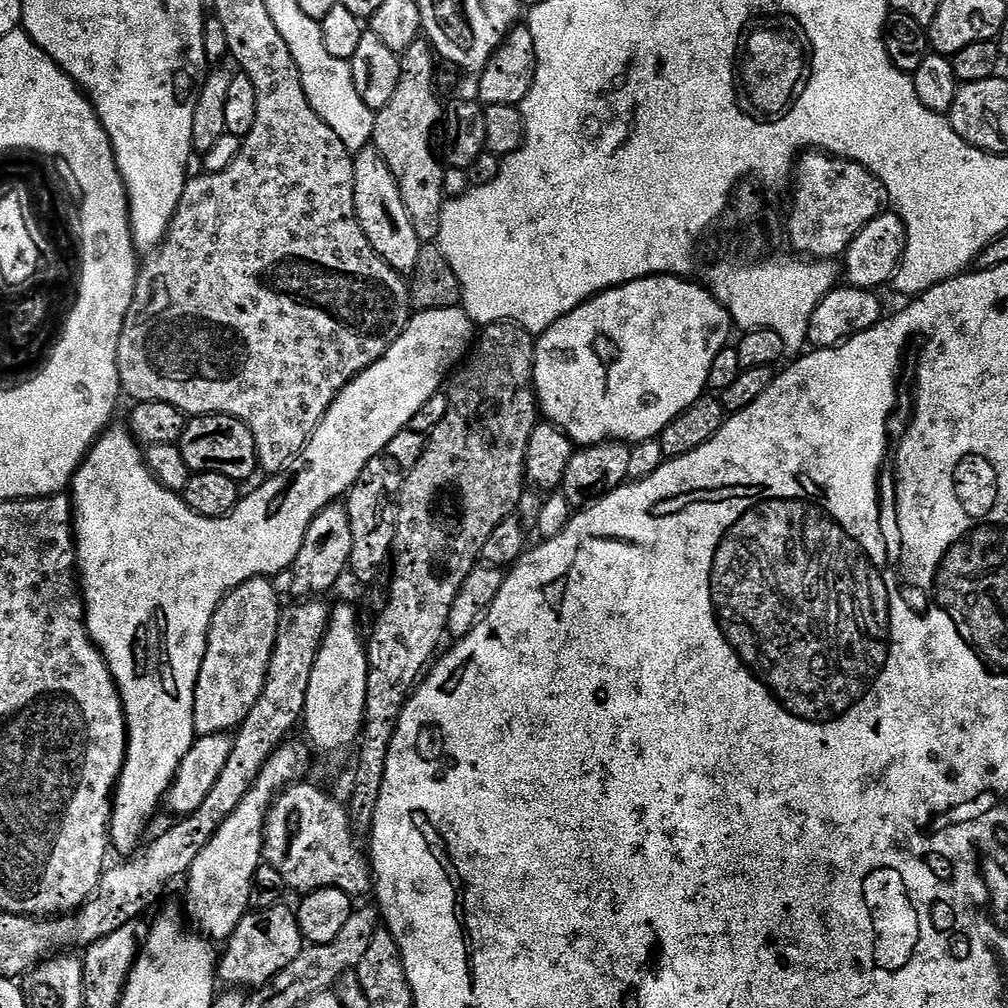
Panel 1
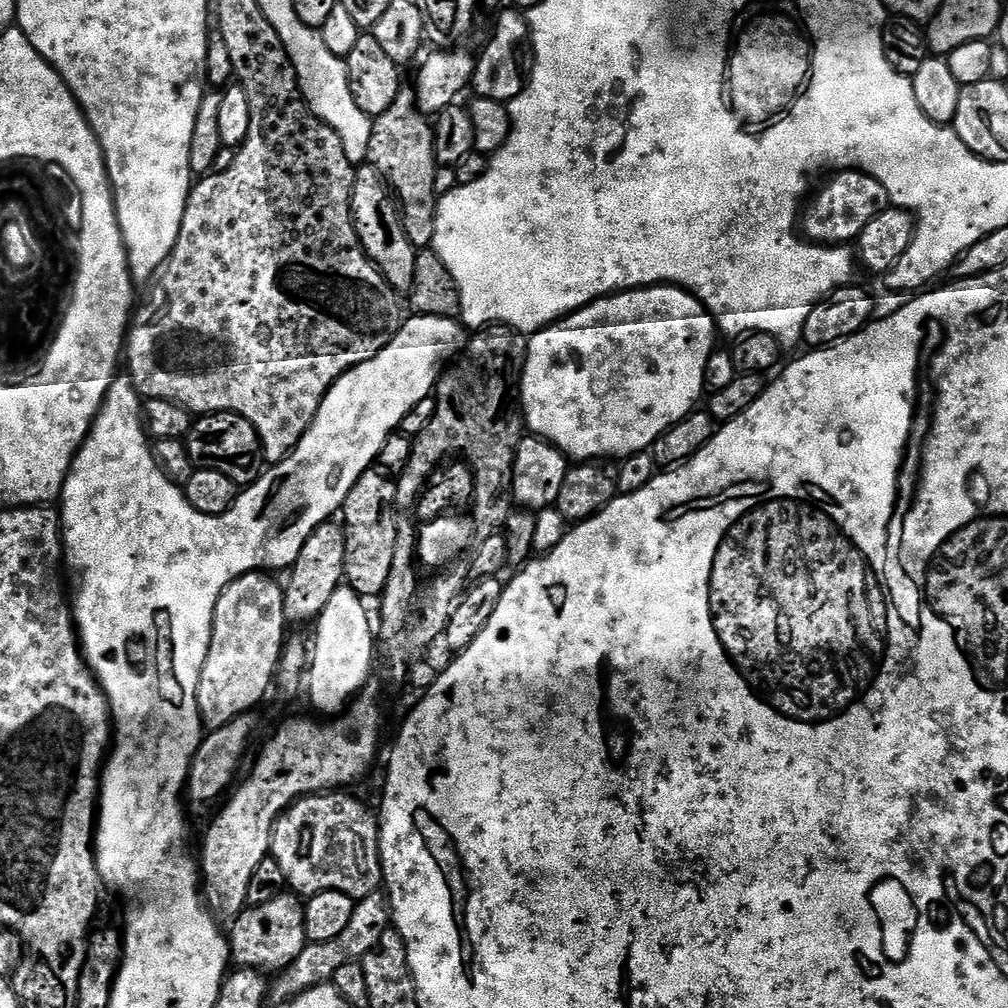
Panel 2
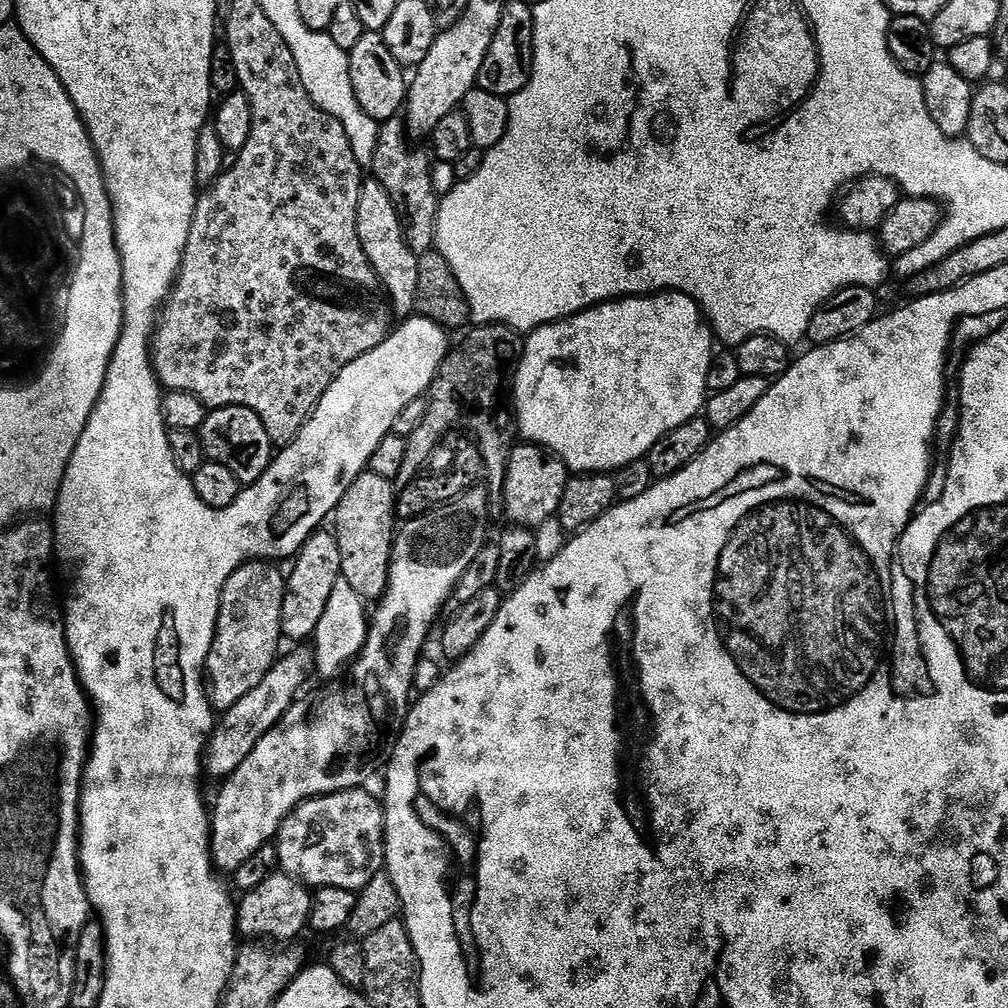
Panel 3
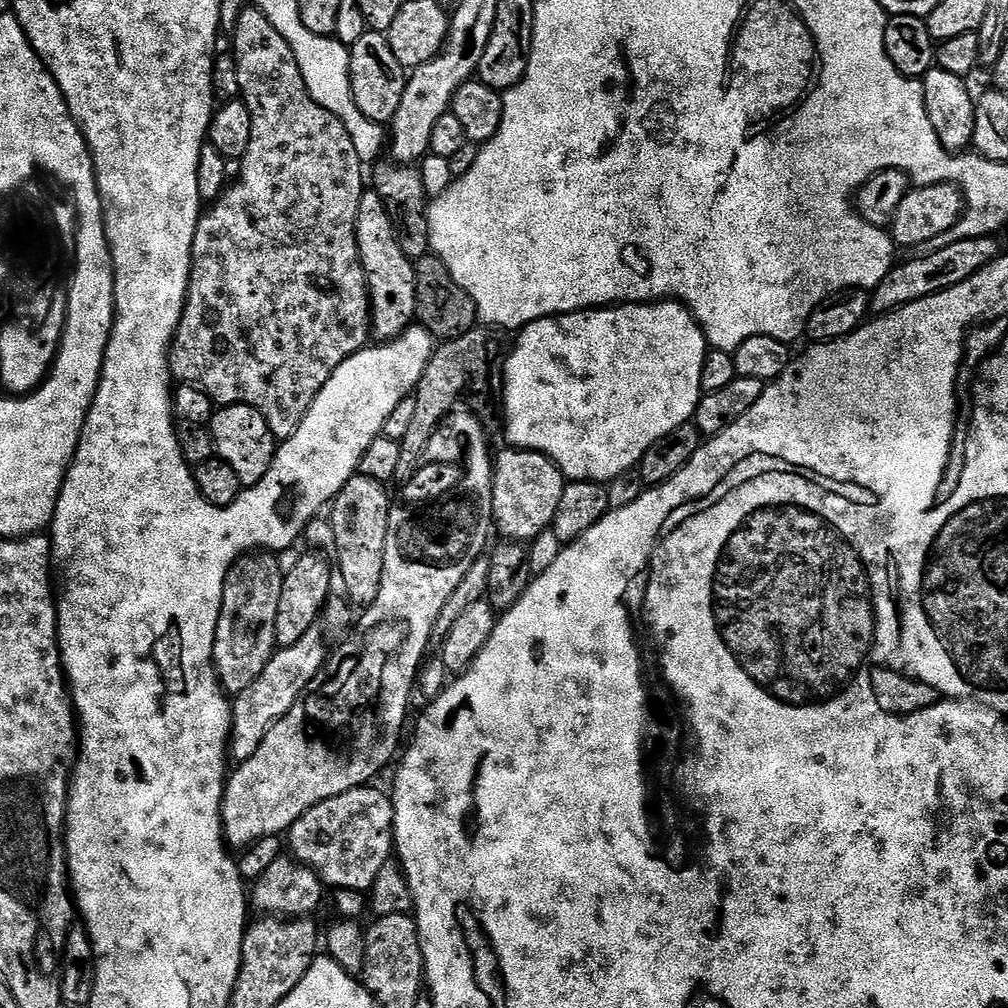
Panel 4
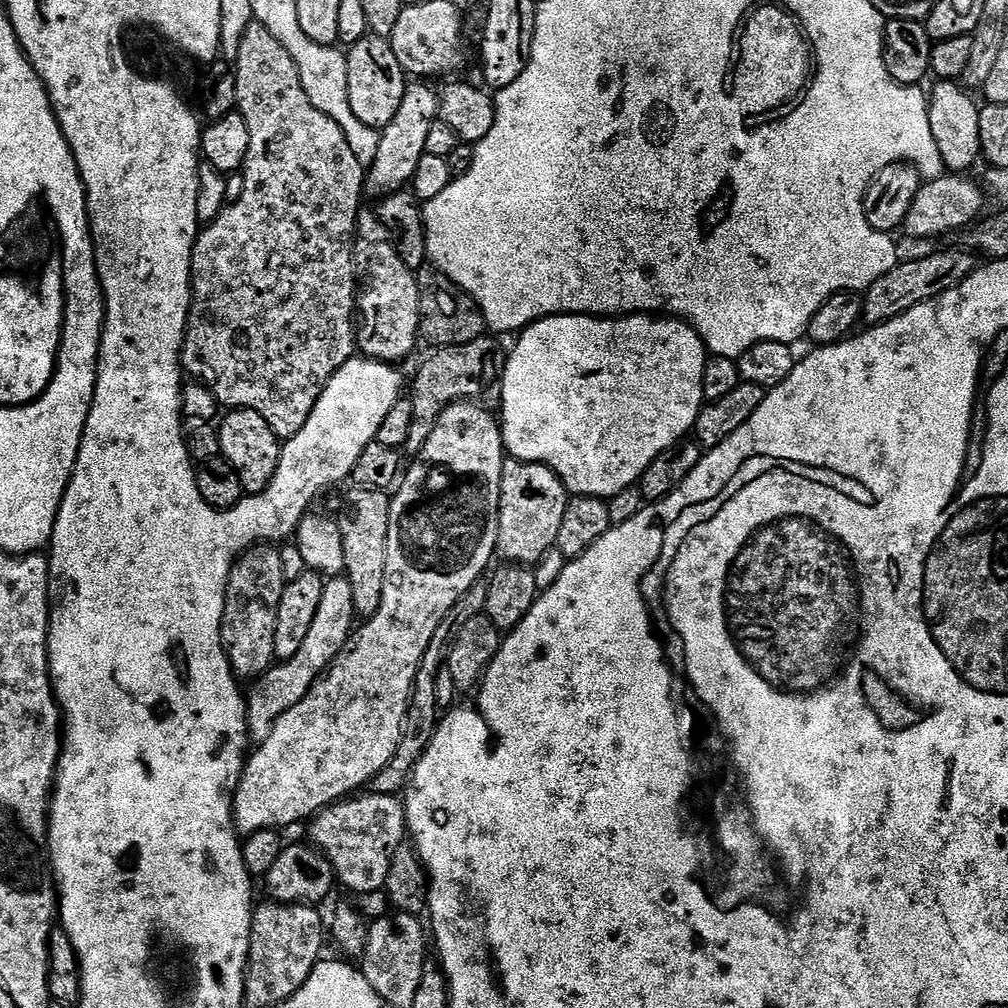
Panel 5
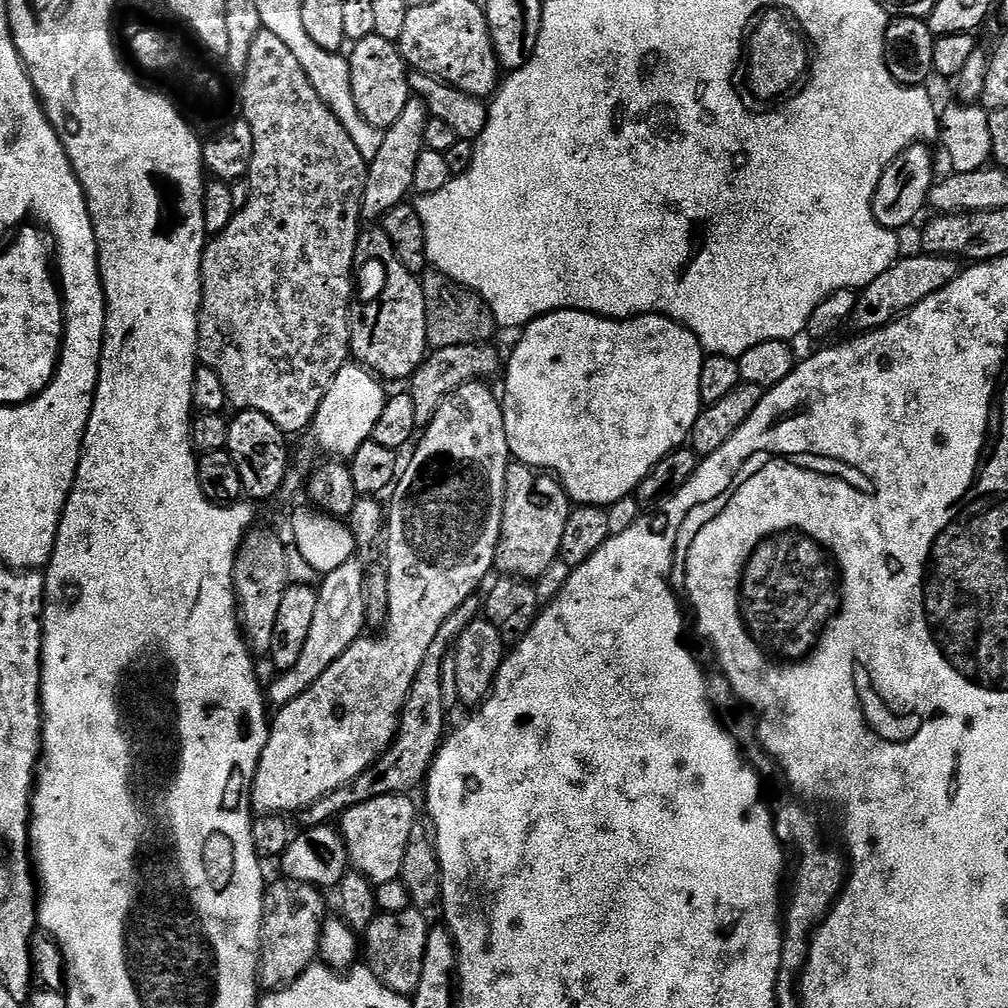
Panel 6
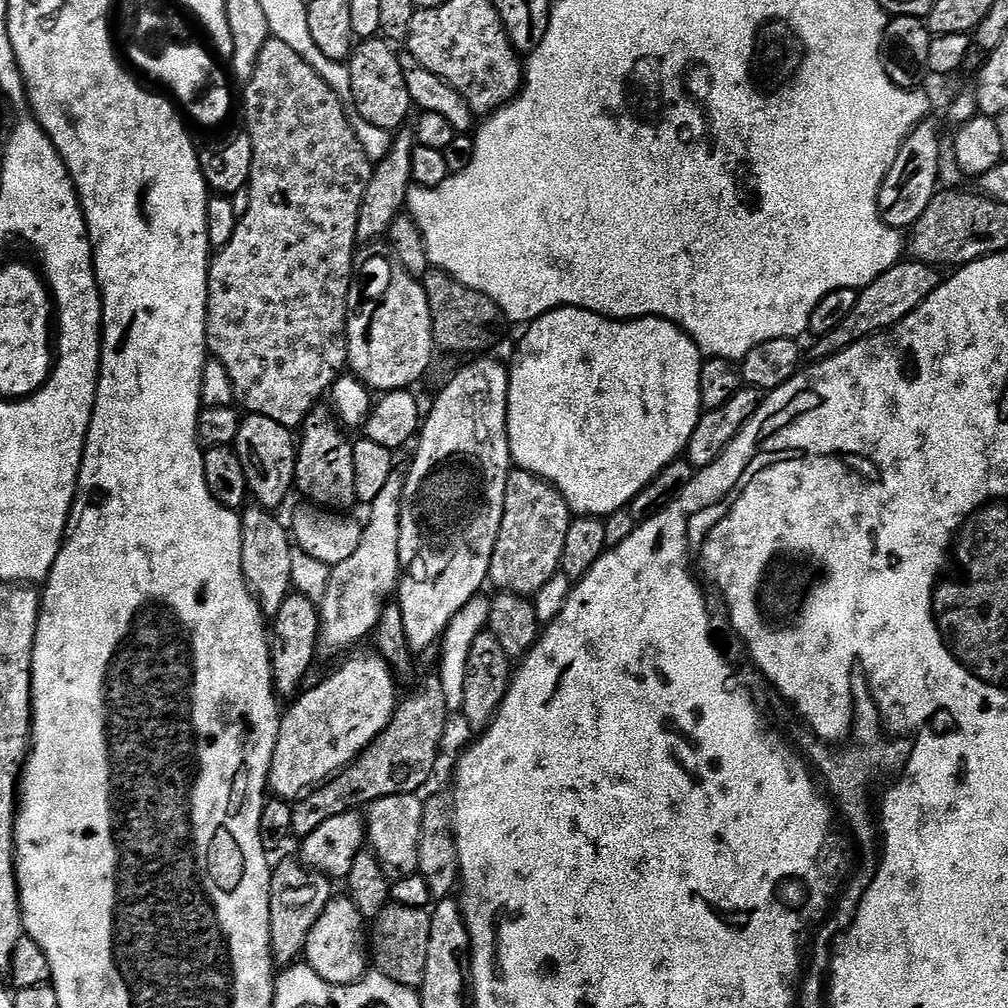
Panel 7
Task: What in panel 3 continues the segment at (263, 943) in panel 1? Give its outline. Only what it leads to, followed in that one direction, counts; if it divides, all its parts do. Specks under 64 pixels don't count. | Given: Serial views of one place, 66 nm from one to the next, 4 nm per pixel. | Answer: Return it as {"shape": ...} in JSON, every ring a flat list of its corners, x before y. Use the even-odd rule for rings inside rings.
{"shape":[[277,870,271,876,267,876,259,881,253,892,248,892,244,896,244,901,239,901,236,909,236,926,241,937,252,942,272,942,268,940,288,940,284,942,296,942,296,939,303,934,304,928,309,927,312,919,312,898,313,893,307,884,297,880,294,876,289,876,283,870]]}

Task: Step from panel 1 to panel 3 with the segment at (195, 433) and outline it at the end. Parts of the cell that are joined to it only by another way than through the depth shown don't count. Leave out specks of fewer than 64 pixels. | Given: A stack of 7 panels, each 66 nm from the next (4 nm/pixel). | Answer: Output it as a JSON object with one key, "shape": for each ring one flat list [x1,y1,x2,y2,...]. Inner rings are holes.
{"shape":[[226,406,209,411,198,435,205,457,213,464,227,466,241,485,256,484,258,478,262,478,262,474,266,474,272,464,274,445,270,434,266,434,262,418,258,418,254,410,246,410,246,406]]}

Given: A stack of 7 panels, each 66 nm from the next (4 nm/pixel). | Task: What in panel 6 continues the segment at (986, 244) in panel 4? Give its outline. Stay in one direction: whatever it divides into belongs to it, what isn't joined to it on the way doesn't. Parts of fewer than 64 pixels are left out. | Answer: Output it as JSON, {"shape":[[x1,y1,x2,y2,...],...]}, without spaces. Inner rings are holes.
{"shape":[[905,255,897,259,896,263,888,267,886,274,878,274,878,278,874,278,874,282,867,284,857,295,850,321,853,333,877,332,878,329,885,328,905,312,918,306,918,302,930,298,930,294,938,294,938,290,950,286,950,282,954,282,954,278,961,274,962,264,959,259,951,256,919,255]]}

